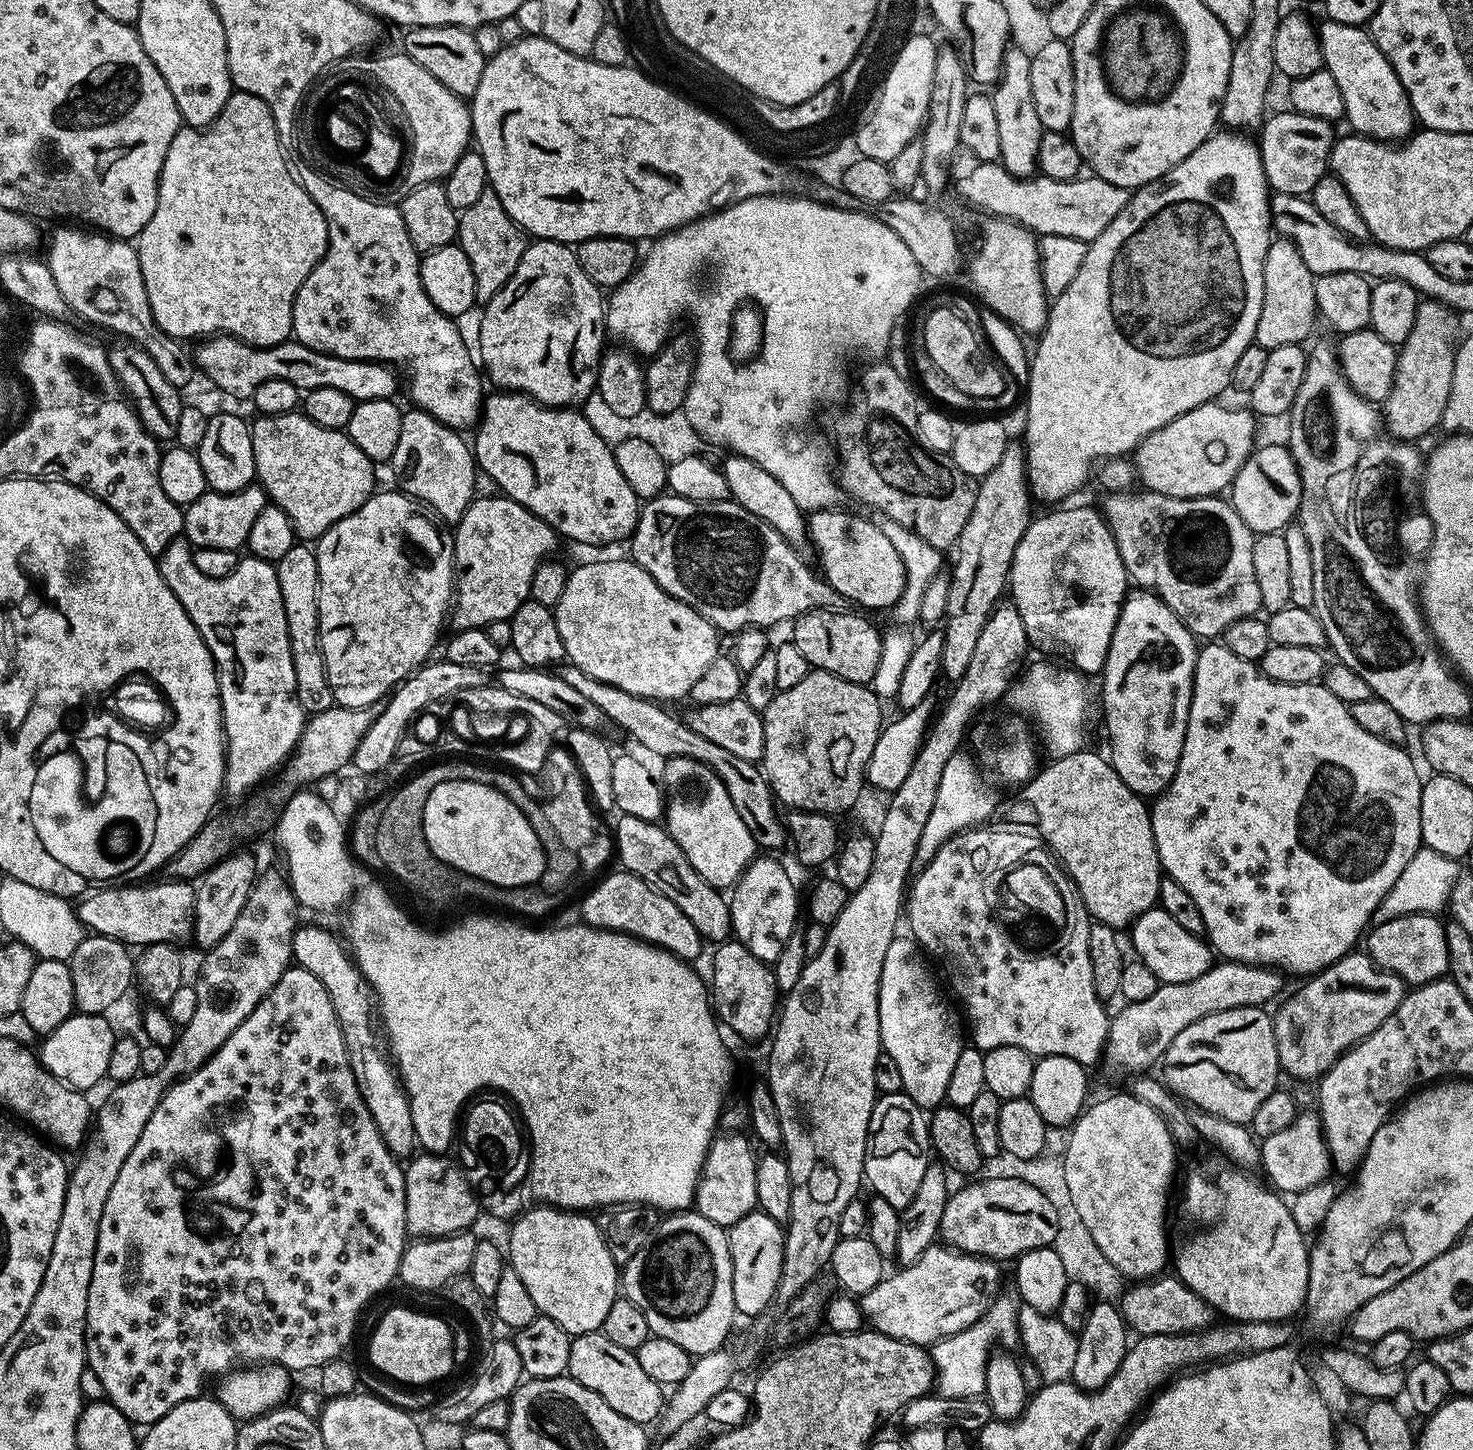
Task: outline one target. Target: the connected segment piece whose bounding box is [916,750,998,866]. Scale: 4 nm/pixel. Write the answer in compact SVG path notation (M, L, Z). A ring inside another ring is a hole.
M961 750L946 762L942 769L942 779L938 781L938 794L934 797L934 810L930 810L930 819L922 830L922 838L918 838L916 864L923 866L928 859L939 850L950 838L970 828L979 828L987 825L988 820L998 812L998 799L990 789L984 785L981 769L974 763L973 757Z

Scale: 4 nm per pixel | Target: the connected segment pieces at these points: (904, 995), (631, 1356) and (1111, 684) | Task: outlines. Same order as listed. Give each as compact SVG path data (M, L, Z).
M897 934L892 939L882 961L878 1018L880 1047L883 1055L894 1058L898 1065L903 1092L918 1107L935 1110L946 1101L946 1086L950 1086L950 1074L958 1062L958 1054L966 1047L966 1032L961 1017L960 1020L956 1017L943 990L936 985L927 962L925 953L911 935Z
M603 1331L587 1332L575 1337L569 1350L567 1375L586 1386L586 1390L594 1390L594 1394L598 1394L598 1398L602 1398L606 1406L618 1410L618 1414L622 1414L622 1418L630 1418L630 1422L648 1426L651 1425L651 1420L652 1423L659 1421L666 1403L665 1389L654 1382L654 1378L646 1375L635 1352L622 1350L622 1346L610 1342Z
M1143 590L1129 591L1124 597L1102 673L1104 724L1108 727L1108 744L1112 747L1112 769L1130 790L1145 798L1155 798L1164 792L1178 770L1190 714L1197 651L1197 637L1182 623L1178 614L1162 602L1162 598Z

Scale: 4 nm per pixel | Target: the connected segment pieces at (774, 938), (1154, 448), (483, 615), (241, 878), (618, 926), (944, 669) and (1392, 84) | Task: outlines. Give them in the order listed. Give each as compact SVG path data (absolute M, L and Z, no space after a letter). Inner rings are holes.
M764 854L753 860L752 865L741 874L740 881L731 889L730 907L735 939L741 940L754 958L774 962L778 954L782 954L782 946L798 928L796 888L787 870L768 856L771 855Z
M1224 402L1203 404L1174 418L1174 422L1166 422L1166 426L1154 430L1154 434L1150 434L1137 446L1134 453L1136 474L1139 483L1147 491L1170 498L1198 498L1223 493L1223 488L1225 491L1231 485L1240 467L1248 461L1249 454L1254 451L1258 420L1247 407L1227 408L1220 403Z
M495 494L496 496L477 495L473 499L472 505L466 510L466 514L462 514L462 518L454 525L454 562L456 563L456 578L454 581L454 603L450 609L450 624L453 629L461 628L482 628L490 622L498 622L499 620L511 620L513 614L518 610L518 606L522 606L522 602L530 597L530 582L534 582L534 570L542 560L549 559L553 555L552 552L556 548L556 540L558 541L558 533L552 529L549 524L542 518L538 518L530 510L526 510L526 506L522 506L518 502L514 502L509 496L503 494Z
M233 851L222 862L218 862L209 872L199 877L195 885L196 901L192 911L191 939L196 940L200 950L207 950L218 946L226 934L230 934L230 926L234 926L238 914L242 914L242 906L246 906L248 895L252 892L252 885L258 879L256 860L248 852Z
M615 870L601 884L596 884L588 892L588 897L581 899L581 914L583 923L591 924L594 928L608 928L611 932L624 932L627 936L637 936L647 944L665 948L679 960L696 962L700 951L706 947L704 937L694 930L694 922L670 902L670 898L654 890L642 878L633 872Z
M1009 442L998 466L994 466L990 474L979 477L970 522L966 522L960 539L954 545L956 561L950 569L949 601L946 602L942 624L944 641L940 670L945 681L955 682L966 674L970 654L974 654L974 646L978 643L978 634L982 634L982 626L986 626L996 605L1001 603L1003 596L1000 595L1003 592L1005 595L1008 588L1014 550L1018 550L1022 534L1026 534L1028 523L1034 519L1032 507L1034 501L1028 491L1028 458L1024 445Z
M1325 19L1319 25L1320 45L1324 68L1338 82L1338 90L1342 90L1344 103L1343 119L1353 133L1369 136L1371 140L1400 142L1412 135L1414 117L1410 98L1398 82L1398 74L1394 74L1394 66L1390 66L1382 50L1372 41L1371 35L1363 27L1355 24L1343 24Z

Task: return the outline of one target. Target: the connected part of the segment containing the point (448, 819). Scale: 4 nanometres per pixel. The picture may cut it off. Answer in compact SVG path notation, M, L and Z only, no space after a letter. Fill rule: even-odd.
M443 780L430 798L426 798L424 807L424 837L430 850L442 862L470 874L487 884L499 888L527 888L539 885L548 867L546 845L540 841L538 833L532 829L529 813L523 812L506 794L502 794L491 784L479 784L473 780Z

